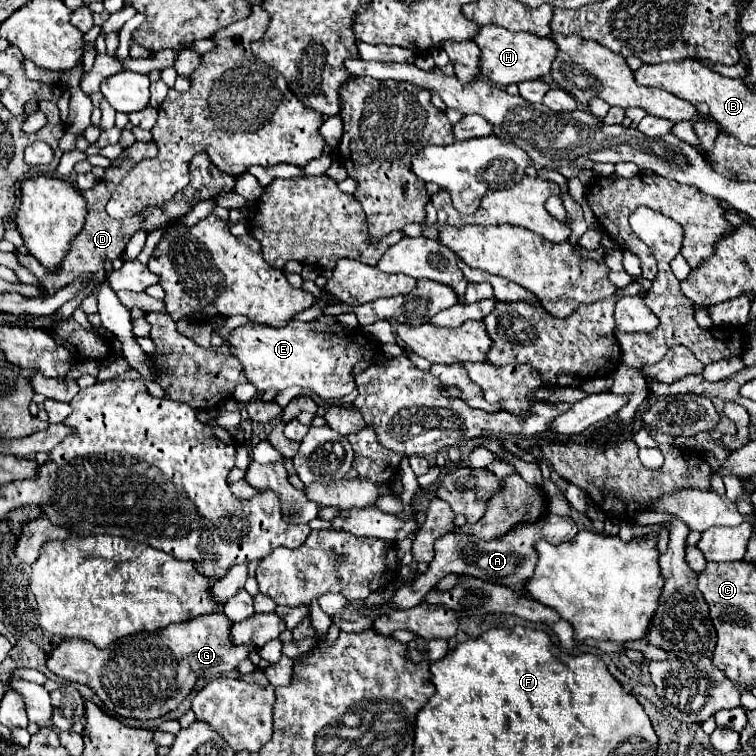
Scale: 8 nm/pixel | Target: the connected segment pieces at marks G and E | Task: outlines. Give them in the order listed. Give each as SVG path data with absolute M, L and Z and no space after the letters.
M224 612L206 614L188 622L170 624L158 632L126 636L104 650L98 650L86 640L70 638L52 650L46 666L62 680L94 688L106 712L116 718L158 718L172 712L192 692L198 680L236 670L250 652L258 652L258 648L230 644L230 624Z
M296 322L282 328L270 328L264 324L246 324L234 328L226 338L230 344L232 356L242 362L244 374L250 384L264 392L268 388L284 390L288 386L302 386L306 390L314 390L322 400L342 398L354 390L352 368L358 360L368 358L370 362L380 362L382 352L376 340L368 340L362 334L362 350L360 350L360 332L358 328L346 328L342 324L320 324L320 322Z

